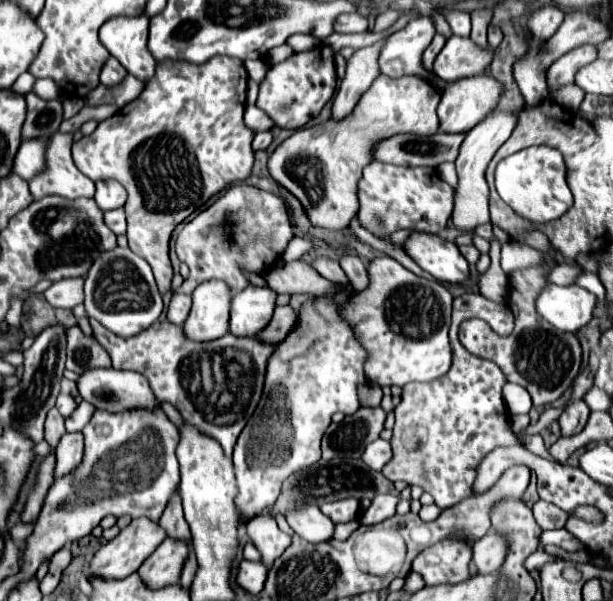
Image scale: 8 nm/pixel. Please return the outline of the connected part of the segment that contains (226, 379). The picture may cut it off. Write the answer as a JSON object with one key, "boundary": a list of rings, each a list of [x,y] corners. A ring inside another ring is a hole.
{"boundary":[[[90,319],[92,333],[100,345],[110,353],[114,369],[132,369],[142,373],[154,389],[158,401],[172,403],[180,415],[198,427],[204,435],[214,437],[224,453],[230,457],[234,443],[252,417],[264,387],[266,361],[274,353],[274,345],[262,345],[254,337],[224,335],[214,341],[190,341],[180,325],[156,321],[150,329],[134,337],[118,337]],[[236,373],[236,379],[232,375]]]}

